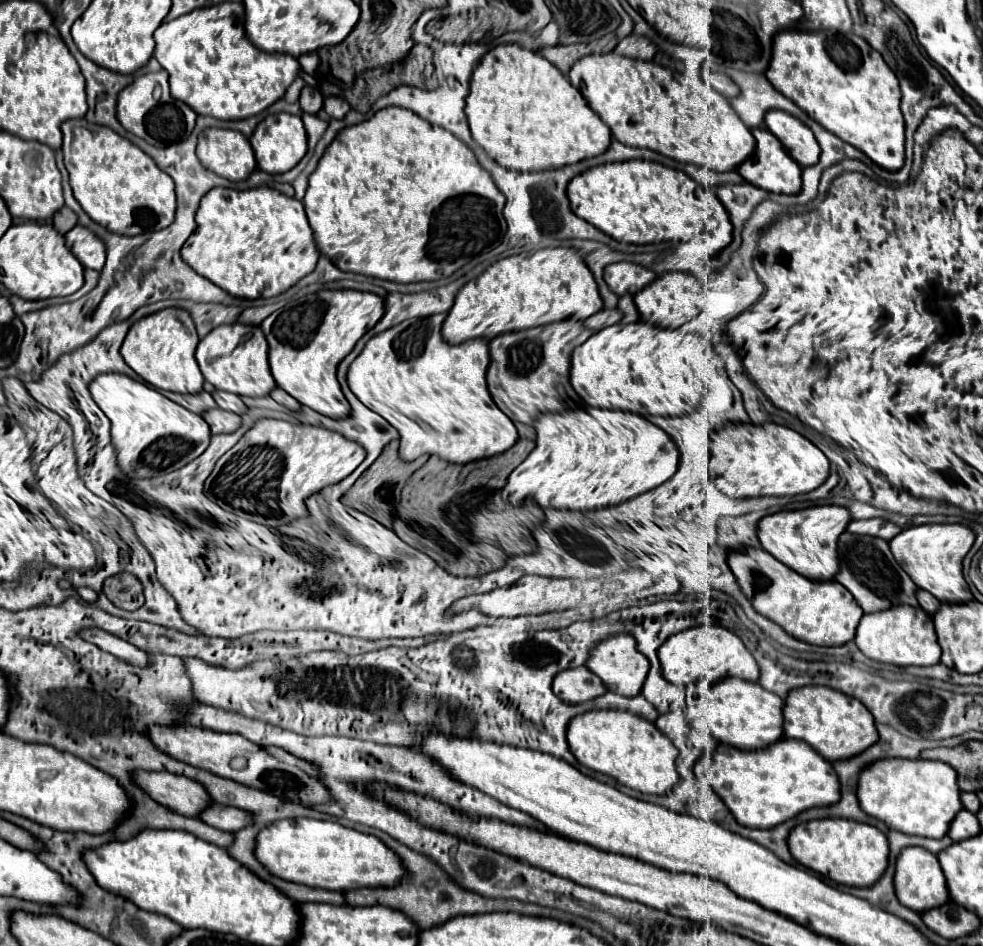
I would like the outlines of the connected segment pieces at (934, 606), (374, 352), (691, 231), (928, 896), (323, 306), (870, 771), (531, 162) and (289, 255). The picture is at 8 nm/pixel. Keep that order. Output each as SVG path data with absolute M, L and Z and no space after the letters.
M918 590L918 592L916 592L916 598L918 598L920 606L922 606L928 614L934 614L934 612L938 610L938 606L940 606L940 602L938 602L930 592L926 592L926 590Z
M444 314L430 318L404 320L402 324L374 336L348 370L348 386L358 400L380 414L400 432L400 458L416 460L424 454L440 456L446 462L466 464L474 460L492 458L504 454L518 442L518 430L514 422L494 404L486 388L486 370L490 364L488 340L476 338L466 344L450 346L440 336L440 322Z
M628 160L602 164L578 174L568 186L568 198L574 214L618 242L700 242L708 236L718 236L722 250L732 242L730 218L716 194L682 194L698 192L698 186L700 184L684 172L648 160Z
M906 848L898 856L896 862L896 874L894 874L894 886L898 900L904 906L910 906L914 912L926 912L934 906L942 906L942 902L950 900L950 894L946 894L946 878L942 878L942 868L938 866L936 854L924 850L924 848Z
M320 290L272 312L260 328L270 346L268 360L278 388L328 418L346 418L350 404L336 380L336 368L382 314L384 300L358 290Z
M886 758L862 770L858 782L858 800L866 814L886 822L892 830L924 838L944 838L950 822L964 808L956 770L934 760Z
M502 44L492 48L476 66L466 98L466 116L472 138L488 152L488 156L504 168L516 172L554 170L576 164L584 158L594 158L608 150L612 142L610 128L590 110L586 98L540 54L522 48L520 44Z
M214 188L210 190L196 212L196 230L182 246L182 260L194 268L200 276L208 278L220 286L230 296L238 298L272 298L288 288L292 288L300 278L310 274L320 258L316 248L312 228L308 224L302 202L288 198L272 188L252 188L252 190L228 190Z

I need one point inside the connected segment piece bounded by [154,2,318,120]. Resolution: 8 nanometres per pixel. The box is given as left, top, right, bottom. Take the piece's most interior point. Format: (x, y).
(212, 66)

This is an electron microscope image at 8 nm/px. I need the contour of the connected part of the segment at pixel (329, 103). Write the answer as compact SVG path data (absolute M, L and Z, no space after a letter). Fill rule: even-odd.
M330 96L324 100L324 110L330 118L336 118L336 120L342 120L348 110L350 110L350 104L344 100L344 98L336 98L336 96Z

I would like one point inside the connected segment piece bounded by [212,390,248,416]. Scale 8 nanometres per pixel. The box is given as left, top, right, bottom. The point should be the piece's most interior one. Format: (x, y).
(231, 402)

